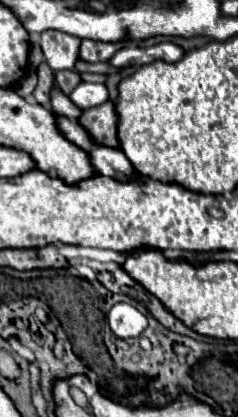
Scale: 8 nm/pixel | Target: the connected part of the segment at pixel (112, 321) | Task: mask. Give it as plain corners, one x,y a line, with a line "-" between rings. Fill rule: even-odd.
118,302
114,304
114,308
110,308
108,312
108,324
113,334
119,338
136,338
142,334
142,330
148,326
146,316
142,312
138,312
134,306

